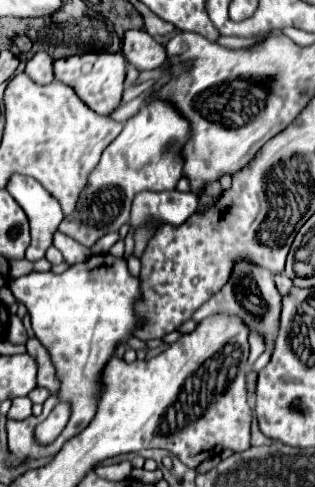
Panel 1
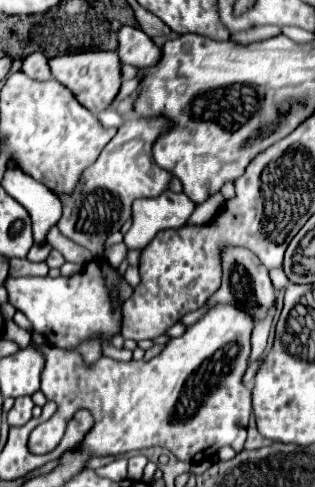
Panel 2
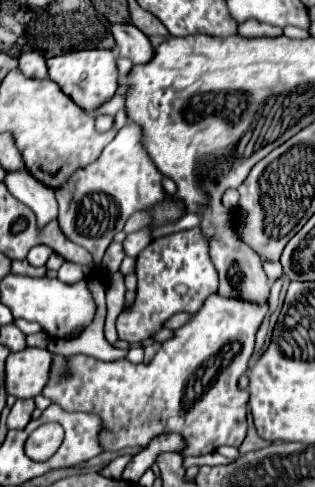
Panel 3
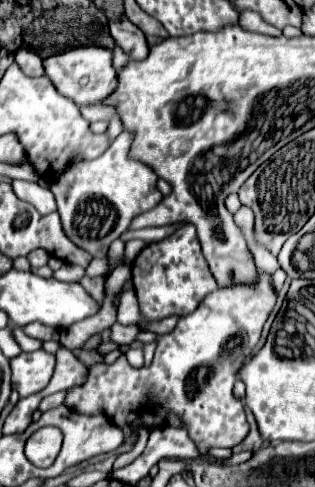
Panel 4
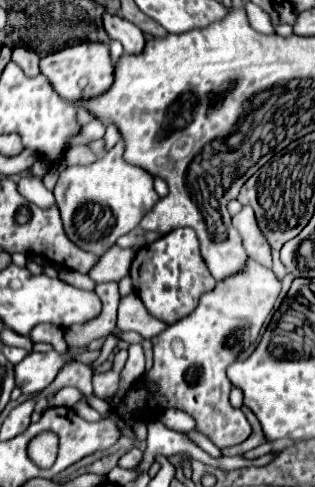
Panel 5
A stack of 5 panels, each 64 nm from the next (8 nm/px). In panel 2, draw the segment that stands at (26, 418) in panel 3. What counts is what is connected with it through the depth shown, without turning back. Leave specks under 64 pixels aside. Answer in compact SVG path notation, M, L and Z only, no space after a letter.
M22 396L14 402L12 410L8 412L8 424L10 426L22 426L32 418L32 400L30 396Z

